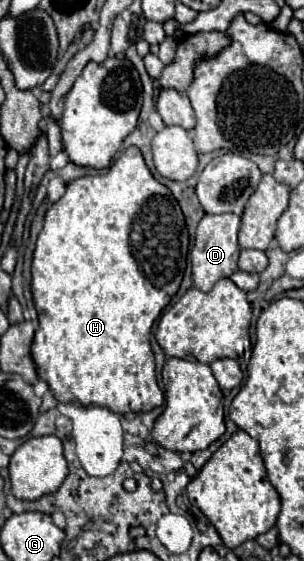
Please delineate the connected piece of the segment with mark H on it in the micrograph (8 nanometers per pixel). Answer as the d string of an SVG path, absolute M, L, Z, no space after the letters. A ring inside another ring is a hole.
M128 147L120 151L120 157L114 159L114 163L108 167L108 171L100 175L84 175L68 183L66 193L46 211L44 215L44 227L38 235L34 259L32 259L32 297L38 311L40 327L34 335L32 343L32 357L38 367L38 377L50 385L50 391L54 397L62 403L68 401L80 401L82 405L100 405L114 413L144 413L154 407L160 407L164 403L164 393L158 387L156 381L156 367L154 367L154 353L150 349L150 331L156 321L156 317L162 313L162 309L170 303L172 295L178 291L184 269L186 269L186 257L188 257L188 229L184 223L184 215L180 211L178 201L172 197L170 189L154 179L150 169L144 163L144 157L138 147Z

